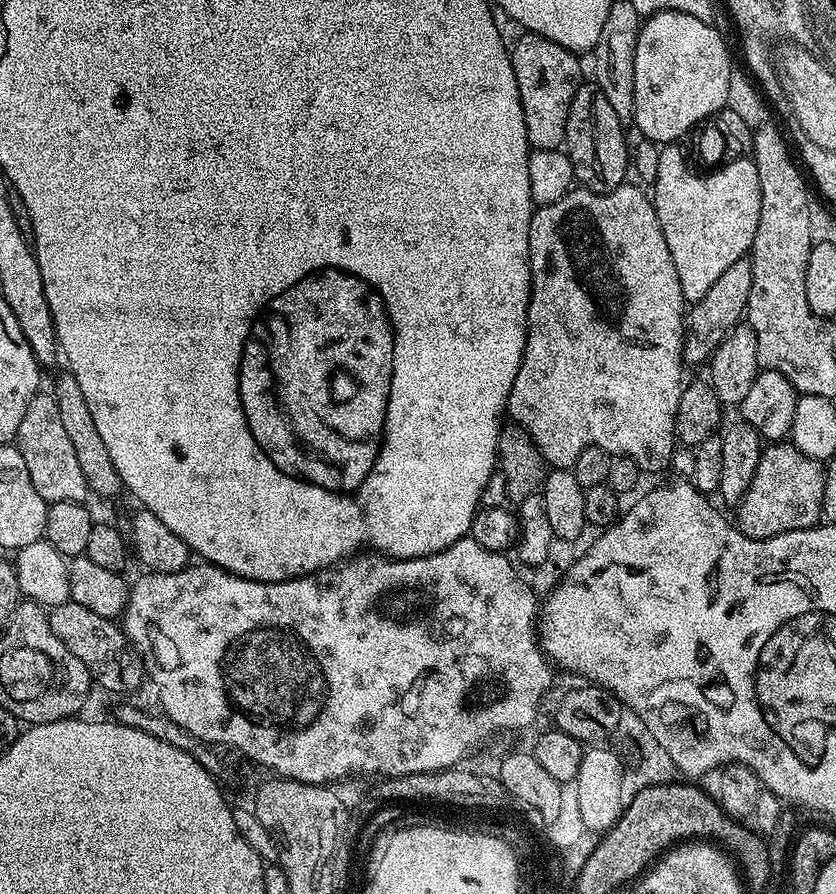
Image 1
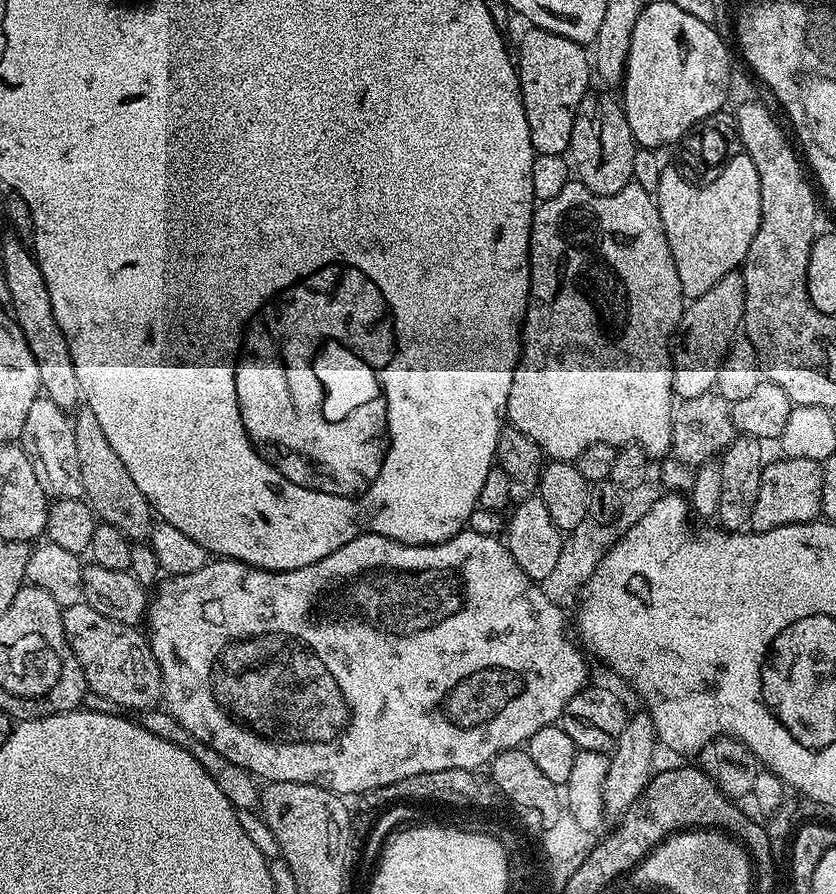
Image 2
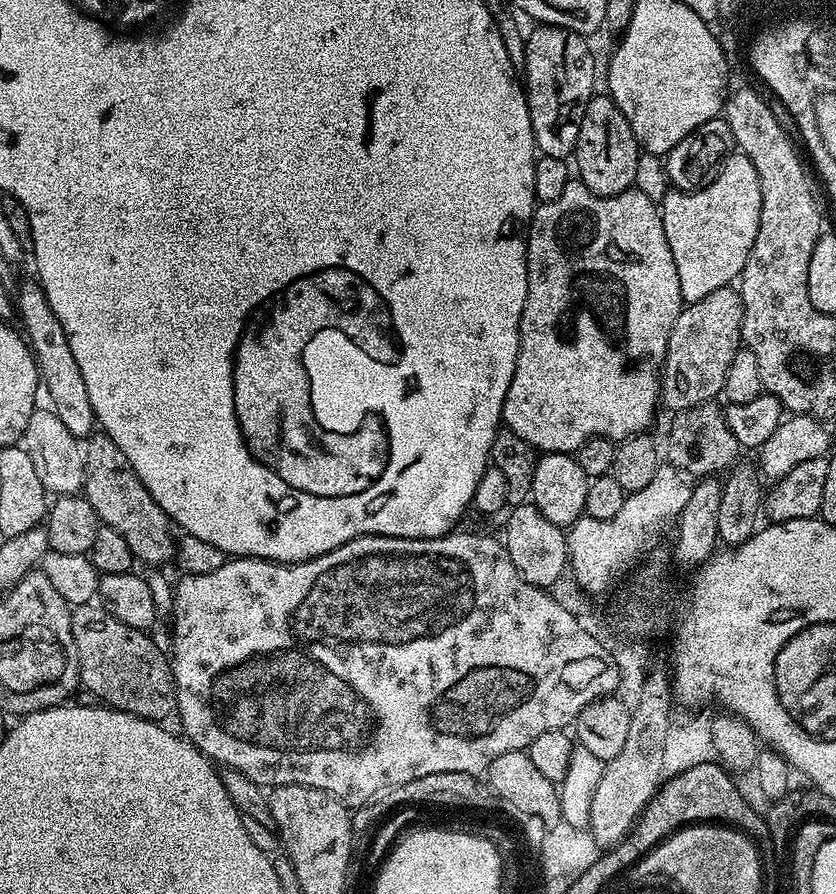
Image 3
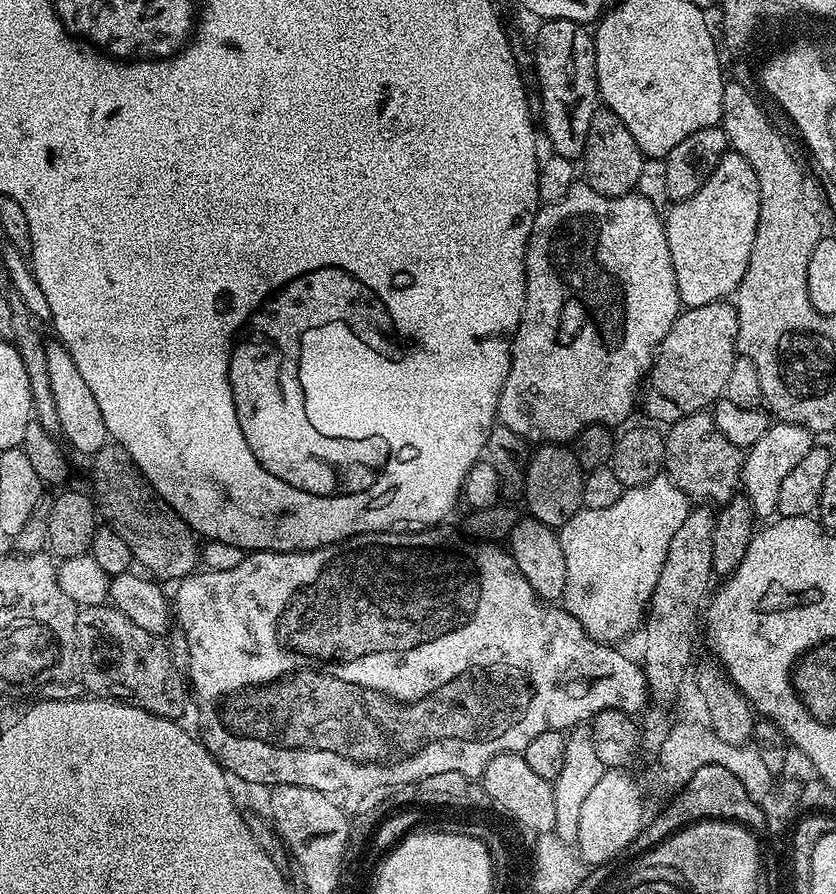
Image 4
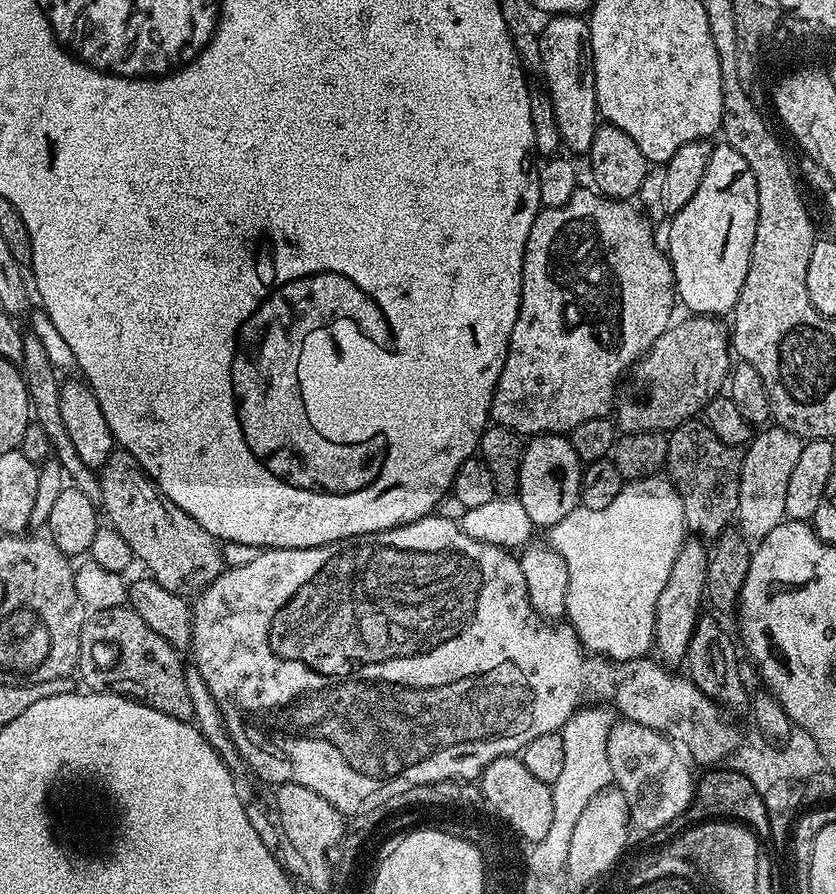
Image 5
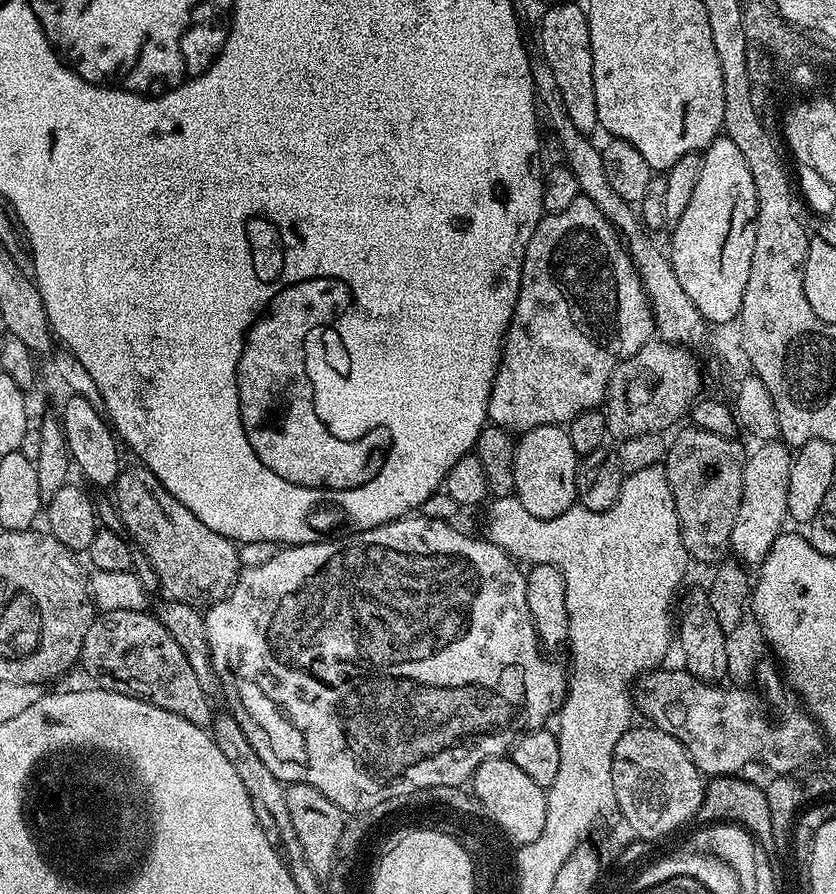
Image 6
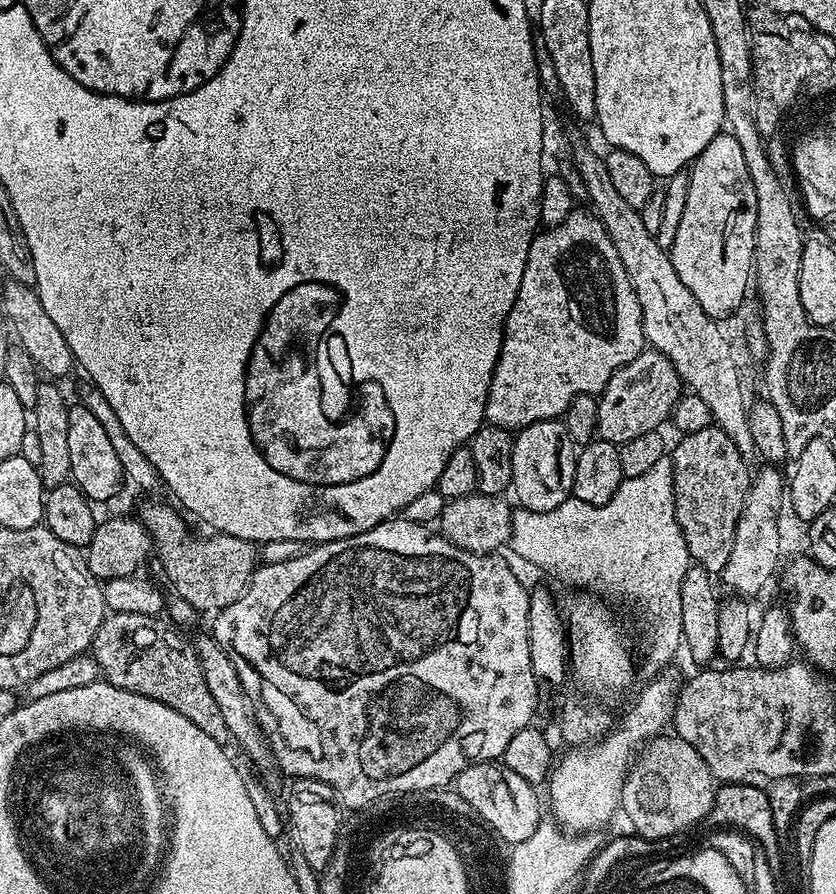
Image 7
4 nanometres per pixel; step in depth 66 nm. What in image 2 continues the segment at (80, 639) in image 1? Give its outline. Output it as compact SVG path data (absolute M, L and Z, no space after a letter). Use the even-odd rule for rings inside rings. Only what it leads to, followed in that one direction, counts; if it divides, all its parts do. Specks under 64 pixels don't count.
M81 602L63 609L62 630L66 634L70 650L84 667L88 691L96 691L101 696L120 703L124 710L134 708L138 714L143 713L145 709L155 709L161 703L164 694L164 676L154 658L152 647L148 644L147 635L139 627L114 622L114 618L106 618L106 614L98 614L98 610Z

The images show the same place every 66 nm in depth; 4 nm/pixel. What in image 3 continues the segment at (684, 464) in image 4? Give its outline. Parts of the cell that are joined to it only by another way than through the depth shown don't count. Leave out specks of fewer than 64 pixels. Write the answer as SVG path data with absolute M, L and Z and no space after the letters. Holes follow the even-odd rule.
M716 402L699 404L671 417L672 429L668 432L666 460L689 477L703 478L727 473L737 463L736 455L741 455L740 443L734 434L730 434L730 426L726 426L724 408L718 405Z

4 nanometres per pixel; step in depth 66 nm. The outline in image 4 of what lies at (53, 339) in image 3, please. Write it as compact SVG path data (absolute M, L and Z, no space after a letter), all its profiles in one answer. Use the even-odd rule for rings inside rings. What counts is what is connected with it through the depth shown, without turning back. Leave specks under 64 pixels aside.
M48 342L45 346L47 359L47 373L50 374L50 389L54 396L55 409L61 422L60 436L66 441L67 447L81 452L85 458L96 455L104 445L109 443L110 437L106 430L106 422L102 422L102 410L98 410L98 402L90 390L89 384L82 379L78 366L74 366L74 358L66 350L66 346L59 342Z

